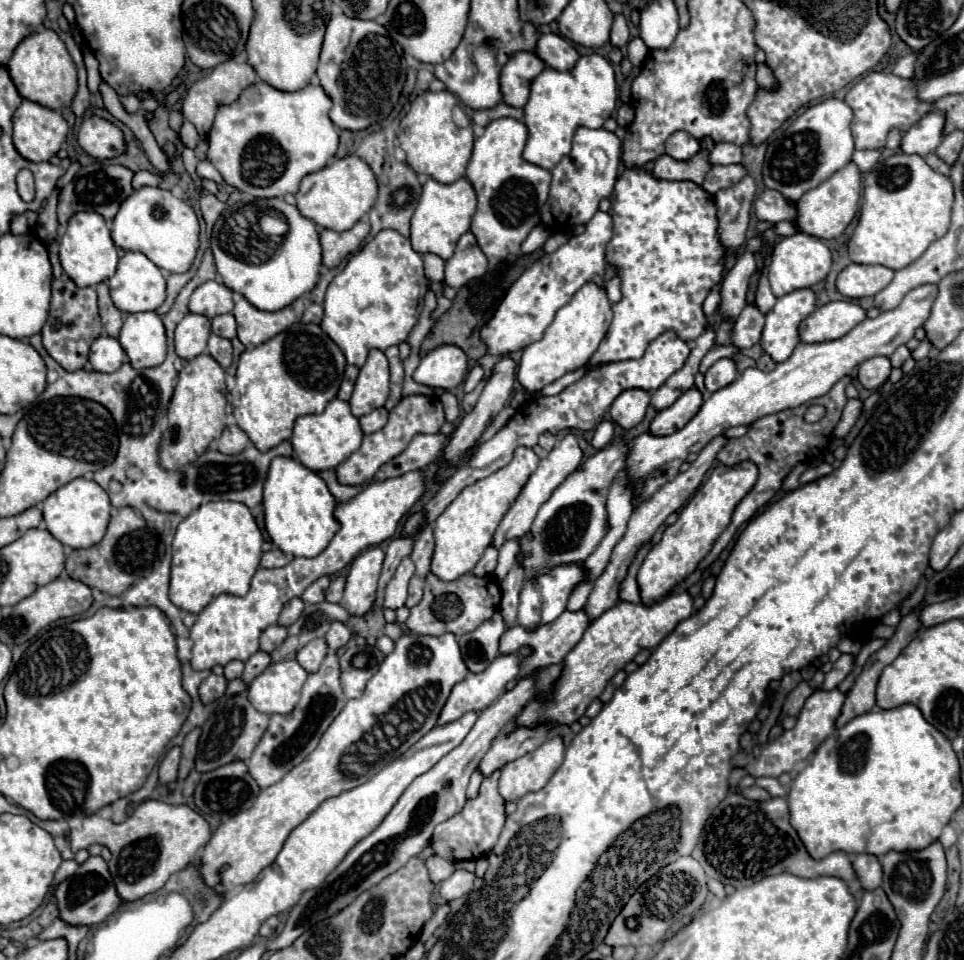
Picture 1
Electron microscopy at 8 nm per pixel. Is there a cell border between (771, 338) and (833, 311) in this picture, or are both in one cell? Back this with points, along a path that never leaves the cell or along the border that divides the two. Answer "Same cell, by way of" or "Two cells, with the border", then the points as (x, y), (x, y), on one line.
Two cells, with the border (801, 341), (799, 337), (800, 322), (802, 322), (802, 320), (804, 320), (804, 318), (806, 318), (807, 315), (810, 315), (818, 307), (819, 304)

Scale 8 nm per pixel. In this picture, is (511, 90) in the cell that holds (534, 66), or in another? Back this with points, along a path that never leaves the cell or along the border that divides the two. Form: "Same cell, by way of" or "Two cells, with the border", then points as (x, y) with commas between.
Same cell, by way of (524, 73), (512, 70), (510, 77)

